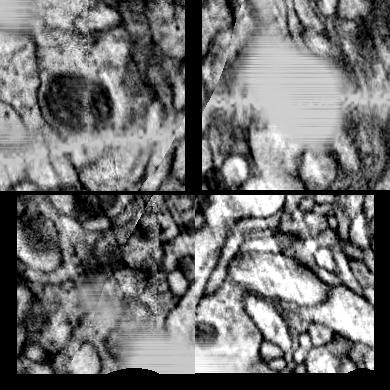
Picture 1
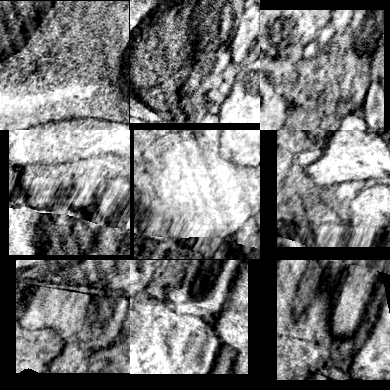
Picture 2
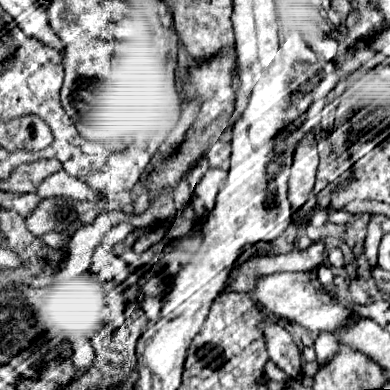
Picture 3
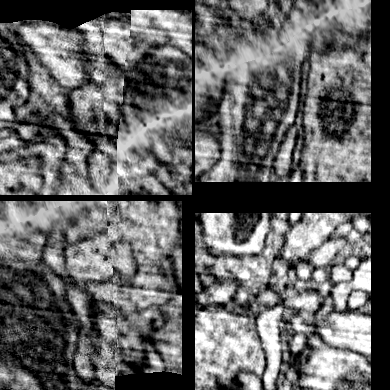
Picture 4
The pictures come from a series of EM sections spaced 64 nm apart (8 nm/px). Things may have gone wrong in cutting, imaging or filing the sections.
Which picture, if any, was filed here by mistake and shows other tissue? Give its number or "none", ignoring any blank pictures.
2

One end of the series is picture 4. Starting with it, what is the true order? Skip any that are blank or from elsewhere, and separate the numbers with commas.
4, 3, 1

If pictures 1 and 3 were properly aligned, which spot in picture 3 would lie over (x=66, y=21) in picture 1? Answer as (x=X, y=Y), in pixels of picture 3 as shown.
(x=88, y=23)

